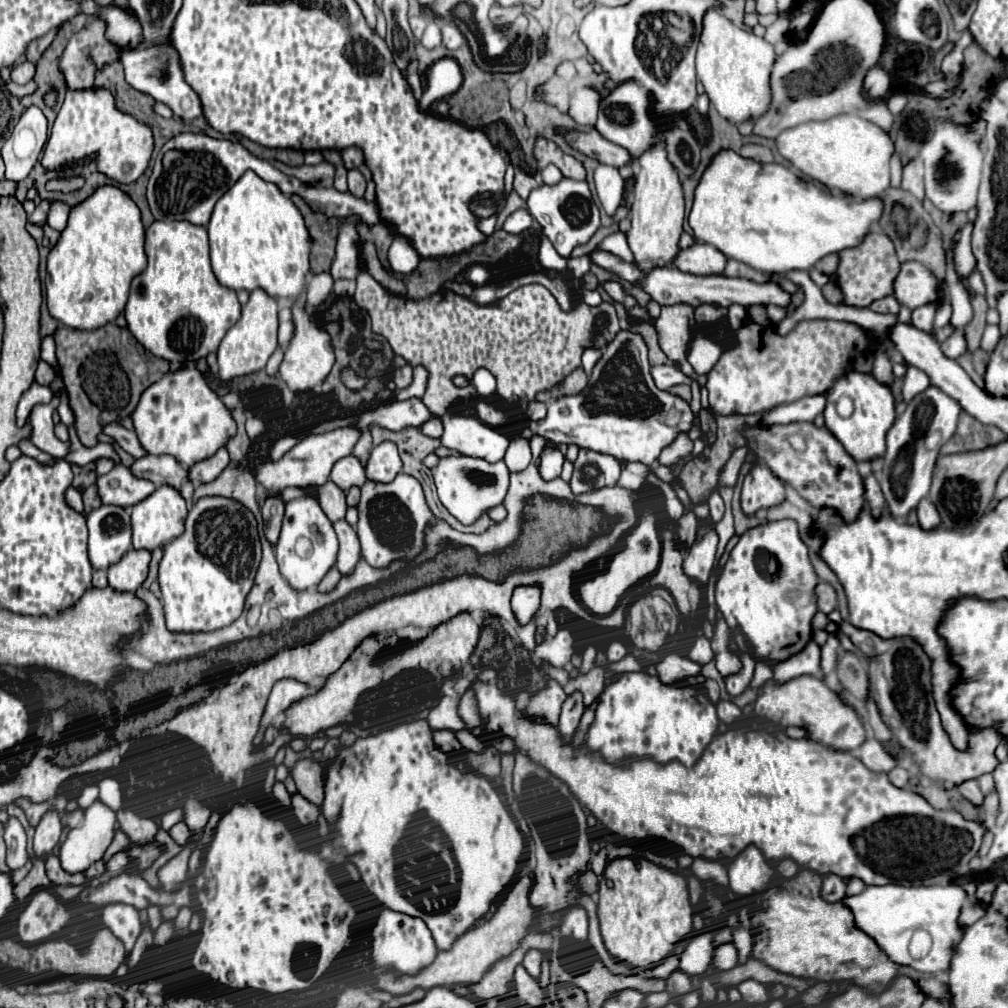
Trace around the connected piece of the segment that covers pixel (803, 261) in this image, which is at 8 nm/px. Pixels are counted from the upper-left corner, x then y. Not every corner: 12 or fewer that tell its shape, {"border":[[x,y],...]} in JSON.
{"border":[[714,157],[696,237],[768,273],[858,247],[880,197]]}

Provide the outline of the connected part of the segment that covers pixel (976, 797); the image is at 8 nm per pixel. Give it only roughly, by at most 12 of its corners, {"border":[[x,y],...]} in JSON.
{"border":[[974,779],[962,783],[958,791],[972,805],[984,803],[984,793]]}

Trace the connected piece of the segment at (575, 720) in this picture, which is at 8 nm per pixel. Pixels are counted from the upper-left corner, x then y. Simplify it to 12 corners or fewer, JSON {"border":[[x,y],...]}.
{"border":[[572,693],[560,713],[558,731],[564,743],[584,713],[582,695]]}

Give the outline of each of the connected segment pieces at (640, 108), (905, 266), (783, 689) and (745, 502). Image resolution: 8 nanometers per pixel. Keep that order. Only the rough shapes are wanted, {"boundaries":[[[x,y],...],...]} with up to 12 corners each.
{"boundaries":[[[626,81],[602,99],[596,131],[638,157],[660,139],[642,85]],[[918,261],[902,263],[894,297],[910,309],[946,301],[942,281]],[[824,679],[768,681],[754,713],[836,751],[866,741],[860,715]],[[756,463],[742,483],[742,509],[754,515],[784,501],[784,483]]]}

